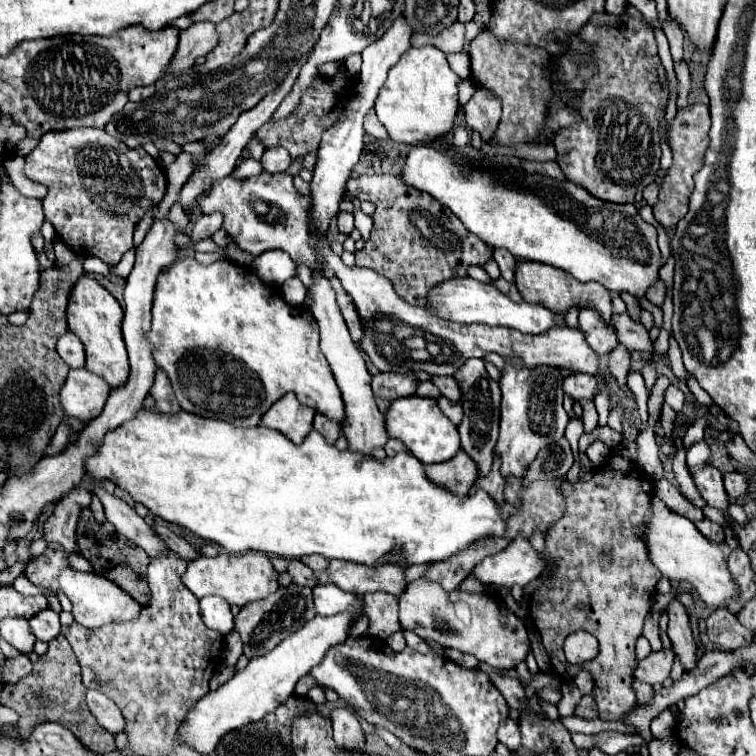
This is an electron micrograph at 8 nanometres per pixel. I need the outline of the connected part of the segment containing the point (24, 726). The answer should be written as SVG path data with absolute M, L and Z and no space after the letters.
M63 634L53 638L53 642L49 642L49 650L39 658L39 662L33 666L31 674L25 680L3 686L1 704L9 706L21 716L15 730L23 738L27 738L33 726L37 726L39 722L57 722L69 728L93 752L107 754L115 750L113 736L97 724L97 720L85 706L85 686L81 682L79 662Z

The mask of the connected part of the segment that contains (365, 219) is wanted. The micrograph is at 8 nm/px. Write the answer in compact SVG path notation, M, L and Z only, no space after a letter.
M355 210L353 216L355 216L355 228L361 232L363 240L369 240L369 234L371 234L371 228L373 228L371 216L367 216L367 214L361 212L361 210Z

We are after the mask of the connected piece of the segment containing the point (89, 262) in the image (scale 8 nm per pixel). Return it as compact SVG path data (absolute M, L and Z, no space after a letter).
M87 256L83 261L83 269L87 273L101 274L117 284L125 284L126 279L111 273L108 265L95 256Z

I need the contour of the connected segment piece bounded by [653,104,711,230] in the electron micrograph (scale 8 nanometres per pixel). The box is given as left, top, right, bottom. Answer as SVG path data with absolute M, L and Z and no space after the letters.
M695 104L695 106L687 106L685 110L679 110L673 124L671 124L671 150L673 150L673 166L669 168L669 174L665 176L663 184L661 184L661 192L659 192L659 200L653 208L653 214L657 218L659 224L663 224L663 228L671 230L677 226L677 222L687 214L689 208L689 196L693 192L693 176L695 172L701 170L703 166L703 156L705 150L709 146L709 108L705 104Z

